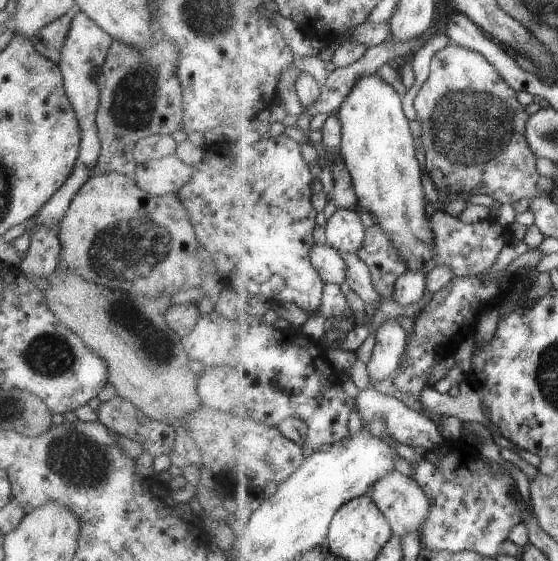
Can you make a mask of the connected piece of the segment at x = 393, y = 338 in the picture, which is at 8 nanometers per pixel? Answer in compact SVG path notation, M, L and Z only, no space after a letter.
M396 319L388 320L378 328L376 340L375 350L368 363L370 384L388 378L403 362L410 344L406 328Z

